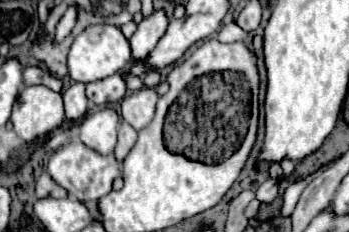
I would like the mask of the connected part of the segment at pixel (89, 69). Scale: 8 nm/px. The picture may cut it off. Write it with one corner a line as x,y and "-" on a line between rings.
91,25
89,29
83,29
75,37
75,41
69,49
69,57
67,57
69,77
77,83
99,81
99,79
111,77
113,73
121,71
129,63
129,59
131,59
129,43
117,27
113,27
113,25

